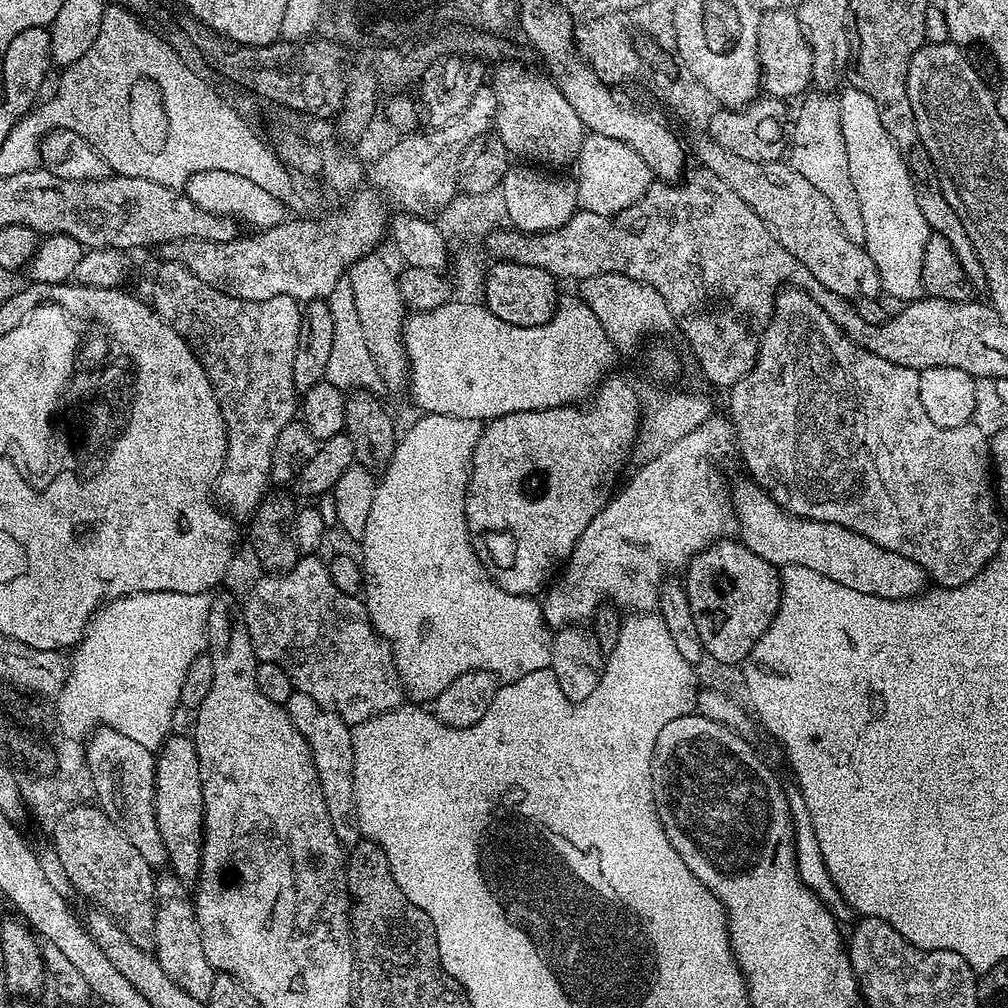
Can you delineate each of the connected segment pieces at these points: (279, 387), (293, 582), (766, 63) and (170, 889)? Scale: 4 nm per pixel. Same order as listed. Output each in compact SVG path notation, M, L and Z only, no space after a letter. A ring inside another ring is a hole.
M164 262L156 272L150 303L184 340L187 340L200 365L206 370L216 391L228 435L224 468L218 481L218 500L233 517L251 518L270 491L271 456L275 439L282 428L294 420L298 412L298 391L294 384L294 356L298 345L301 305L294 298L279 296L262 302L250 302L222 294L214 286L206 286L202 278L190 274L181 264Z
M316 554L301 555L298 563L289 572L261 575L261 580L249 590L248 601L246 599L243 601L244 621L246 622L246 630L250 630L250 642L256 651L257 661L282 666L282 670L286 670L286 674L290 674L290 682L295 691L310 694L310 698L314 698L314 702L318 702L318 706L331 712L337 712L348 725L355 726L378 714L399 708L401 704L405 703L406 689L396 669L392 647L386 642L386 638L382 638L376 633L376 627L370 622L368 611L364 609L363 599L360 596L342 594L342 590L338 590L338 586L334 586L334 582L330 578L327 563L323 559L320 561L319 558L320 556Z
M774 8L765 11L758 26L758 62L760 63L760 87L767 95L776 96L785 102L791 96L800 98L812 84L812 55L804 28L795 11Z
M162 875L156 881L156 917L154 918L154 955L160 961L162 970L194 998L205 1002L210 998L216 969L210 966L206 950L202 948L202 934L196 921L196 905L190 895L189 885L177 876Z

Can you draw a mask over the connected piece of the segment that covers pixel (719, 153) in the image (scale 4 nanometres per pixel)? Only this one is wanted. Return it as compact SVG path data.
M696 135L698 136L692 140L692 148L696 151L695 163L718 174L718 178L722 178L722 182L726 182L726 186L730 186L730 190L734 190L734 194L738 194L738 198L742 198L742 202L746 202L746 206L750 206L750 210L754 210L754 214L762 218L770 234L774 234L774 238L782 242L782 246L786 246L786 250L790 250L790 254L794 254L794 258L798 258L798 262L802 262L802 266L806 266L806 270L810 270L810 274L814 274L814 278L818 278L818 282L822 282L826 290L834 290L834 294L853 302L881 295L880 275L878 266L874 266L874 258L870 258L863 244L855 244L850 242L850 238L846 238L842 222L838 222L838 214L834 214L834 206L830 206L824 195L816 187L810 186L810 182L806 182L806 178L802 178L798 170L780 160L746 162L746 158L738 158L738 154L718 146L718 142L714 142L712 136Z

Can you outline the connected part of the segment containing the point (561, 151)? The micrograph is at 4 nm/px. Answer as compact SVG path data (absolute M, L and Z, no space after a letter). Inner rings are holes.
M504 64L492 76L490 87L496 95L496 118L494 121L495 135L508 147L513 157L521 156L521 161L531 162L536 166L556 166L552 164L571 165L584 141L586 129L583 122L578 118L574 106L566 102L561 93L550 86L547 75L531 72L520 64Z

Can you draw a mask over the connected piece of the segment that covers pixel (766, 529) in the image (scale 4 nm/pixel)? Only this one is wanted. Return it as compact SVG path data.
M748 478L737 488L735 485L731 494L739 539L758 558L777 566L792 564L794 568L818 570L820 576L850 586L858 594L874 594L887 600L908 600L925 591L926 577L918 562L910 562L910 558L902 558L902 554L894 554L894 550L886 550L862 534L846 526L793 516Z

